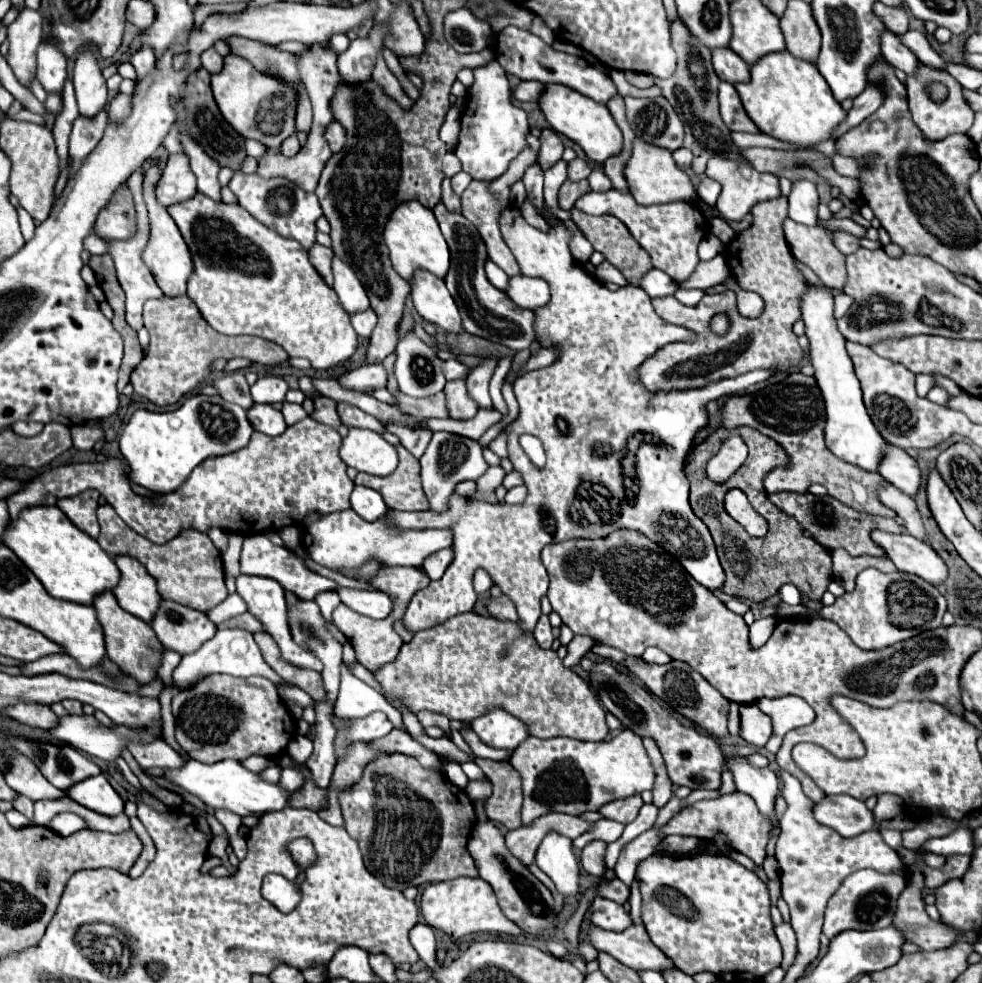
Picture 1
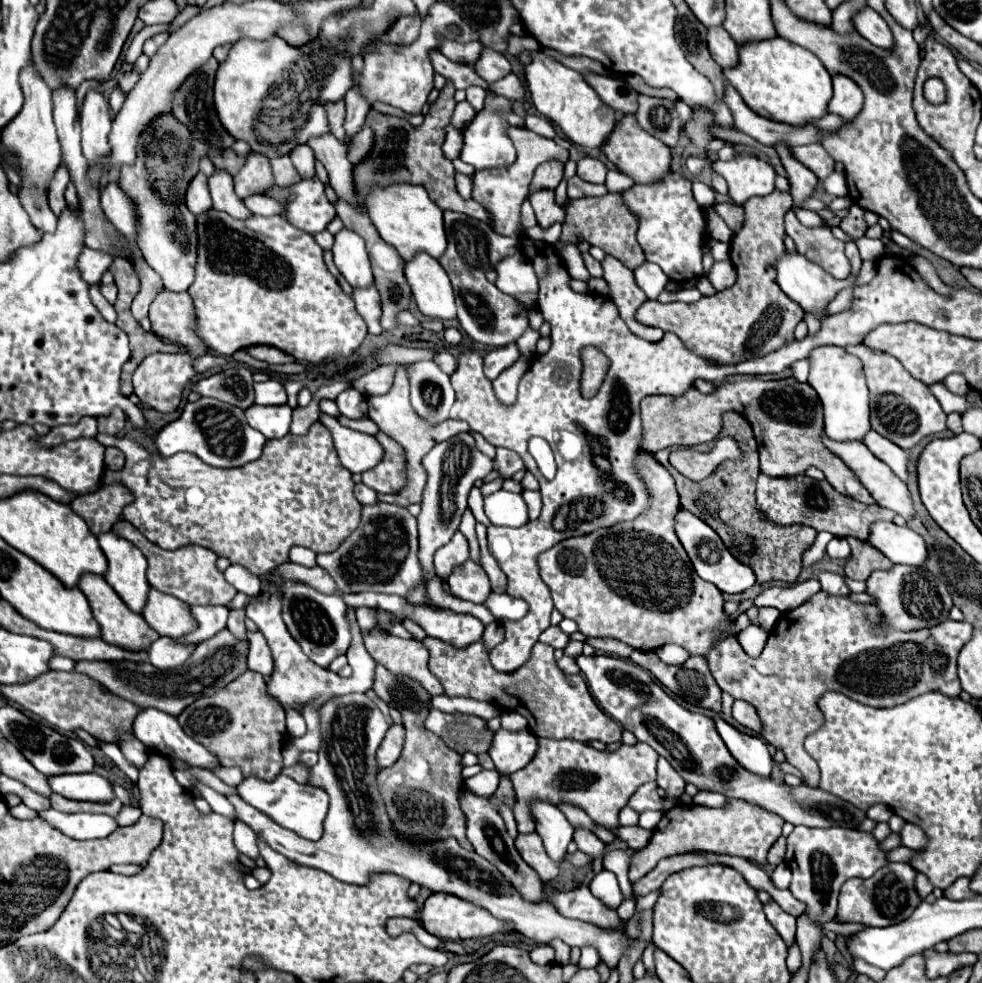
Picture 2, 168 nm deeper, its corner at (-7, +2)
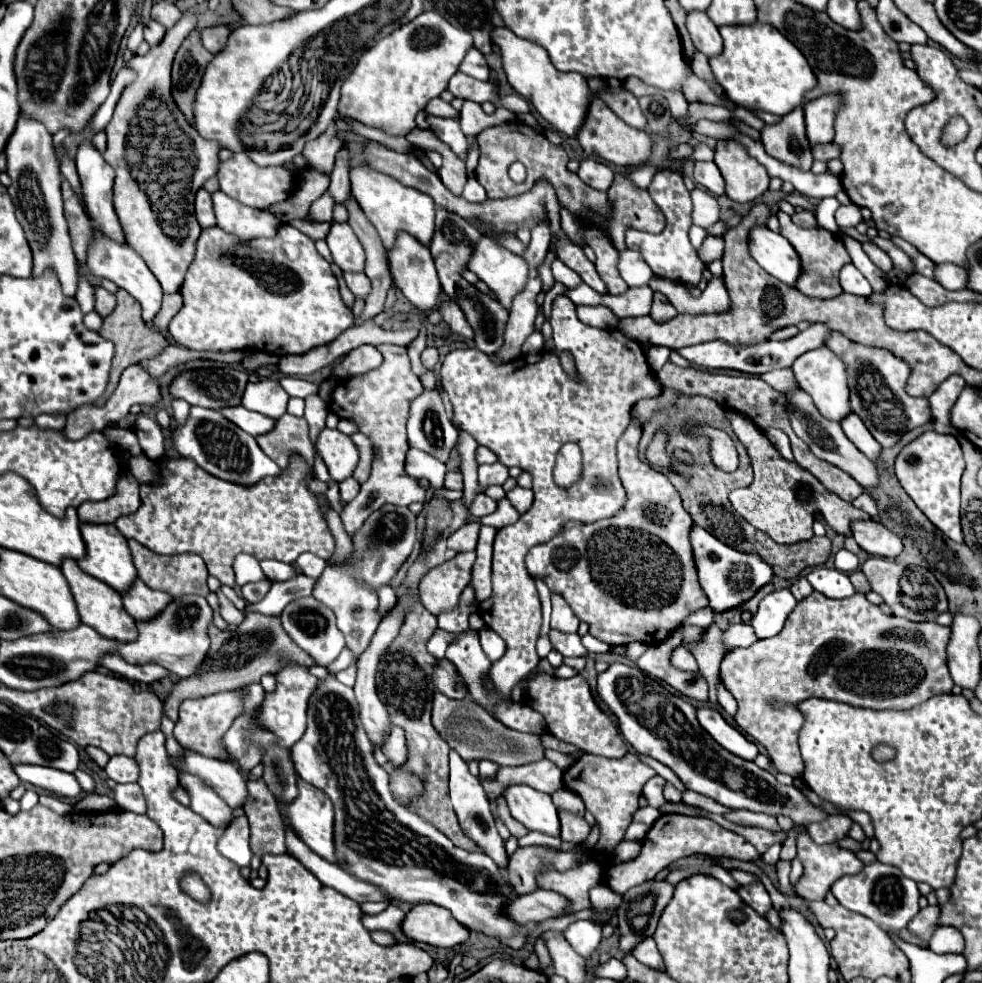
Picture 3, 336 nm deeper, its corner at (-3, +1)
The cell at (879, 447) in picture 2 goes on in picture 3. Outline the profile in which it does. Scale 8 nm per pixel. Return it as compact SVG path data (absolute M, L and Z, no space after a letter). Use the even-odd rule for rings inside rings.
M849 413L843 421L841 421L841 427L843 427L843 431L845 431L845 435L849 437L849 441L861 451L861 453L865 453L869 459L877 459L877 455L879 455L879 451L881 451L881 445L877 445L877 441L873 439L873 435L869 433L869 429L865 429L865 425L863 425L863 421L857 417L857 415L853 415L853 413Z

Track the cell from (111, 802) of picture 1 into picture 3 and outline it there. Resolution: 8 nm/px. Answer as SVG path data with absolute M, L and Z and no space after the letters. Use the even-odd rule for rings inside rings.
M27 763L13 765L13 771L17 773L17 777L23 783L35 785L39 789L47 789L47 791L57 793L57 795L77 797L81 793L81 787L79 787L73 773L65 773L65 771L41 767L41 765L27 765Z

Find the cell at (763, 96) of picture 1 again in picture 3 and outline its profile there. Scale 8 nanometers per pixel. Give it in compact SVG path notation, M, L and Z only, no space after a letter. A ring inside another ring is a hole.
M759 21L751 25L727 25L719 27L719 33L723 37L723 51L709 57L709 65L717 83L735 105L785 115L805 103L807 89L813 89L817 83L813 71L801 51L773 25Z

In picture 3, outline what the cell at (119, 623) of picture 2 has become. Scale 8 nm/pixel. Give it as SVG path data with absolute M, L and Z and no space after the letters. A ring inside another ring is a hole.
M63 559L61 567L59 567L71 587L71 593L73 593L73 599L75 599L75 605L77 605L77 613L79 613L79 619L93 627L97 633L101 633L103 637L109 637L109 639L117 639L117 641L133 641L133 637L137 637L137 627L135 627L135 619L129 617L129 613L123 609L123 601L121 601L121 595L105 585L103 581L97 581L93 577L89 577L87 573L83 573L77 565L75 559Z

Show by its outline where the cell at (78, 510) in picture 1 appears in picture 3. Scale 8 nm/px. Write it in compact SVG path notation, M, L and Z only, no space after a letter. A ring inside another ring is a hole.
M123 473L117 485L117 493L105 501L87 501L79 511L83 523L115 523L121 515L131 515L139 509L139 483L131 473Z

